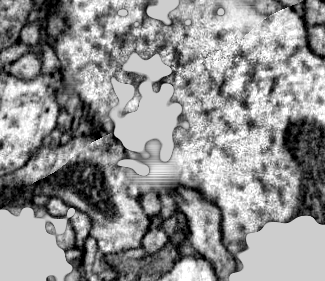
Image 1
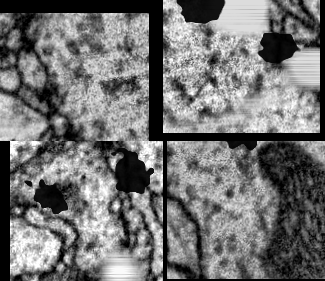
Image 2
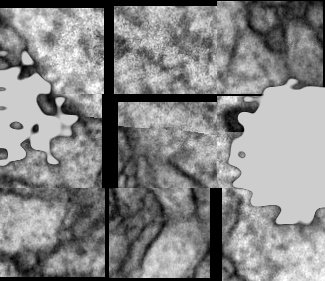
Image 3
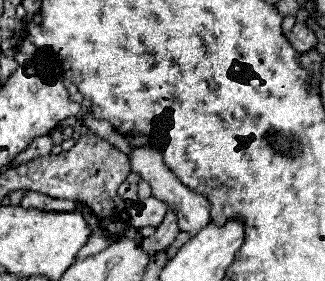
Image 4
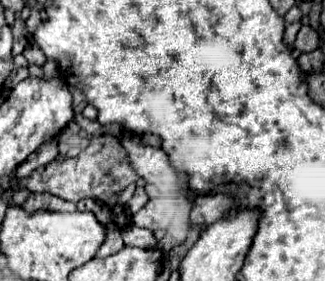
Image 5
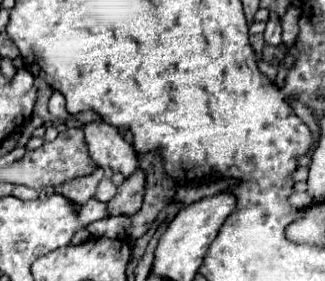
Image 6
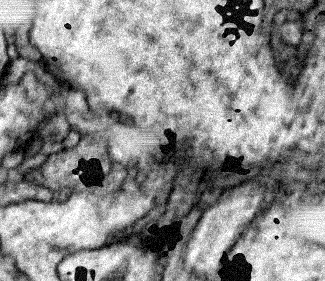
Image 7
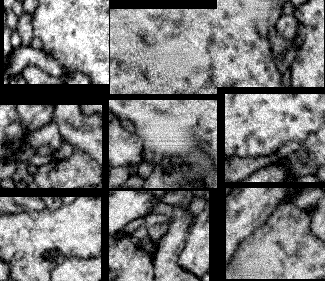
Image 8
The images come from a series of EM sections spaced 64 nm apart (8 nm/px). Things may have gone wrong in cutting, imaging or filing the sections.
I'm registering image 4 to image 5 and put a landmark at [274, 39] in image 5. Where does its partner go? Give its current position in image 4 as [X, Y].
[266, 35]

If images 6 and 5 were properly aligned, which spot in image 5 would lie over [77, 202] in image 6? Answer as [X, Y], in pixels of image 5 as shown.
[110, 210]

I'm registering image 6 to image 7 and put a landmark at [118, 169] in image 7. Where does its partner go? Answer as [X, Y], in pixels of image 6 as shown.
[94, 166]

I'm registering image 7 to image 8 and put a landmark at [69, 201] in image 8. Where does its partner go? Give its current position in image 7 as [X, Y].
[76, 192]

